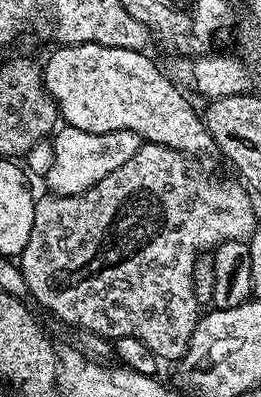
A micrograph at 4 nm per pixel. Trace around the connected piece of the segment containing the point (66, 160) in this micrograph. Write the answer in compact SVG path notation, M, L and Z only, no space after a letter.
M67 124L61 125L51 135L50 141L54 148L54 164L50 164L50 172L46 182L53 195L81 194L90 189L102 176L110 176L114 168L122 168L134 152L142 145L141 138L129 130L114 130L111 134L98 132L82 132L82 128L74 128Z

